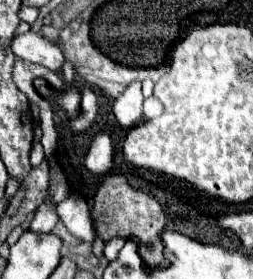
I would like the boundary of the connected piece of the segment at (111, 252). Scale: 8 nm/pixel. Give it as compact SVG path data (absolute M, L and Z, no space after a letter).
M122 237L110 239L110 241L106 243L106 247L104 247L104 257L106 257L108 261L114 261L114 259L118 257L118 251L122 249L122 245L124 245L124 239L122 239Z

